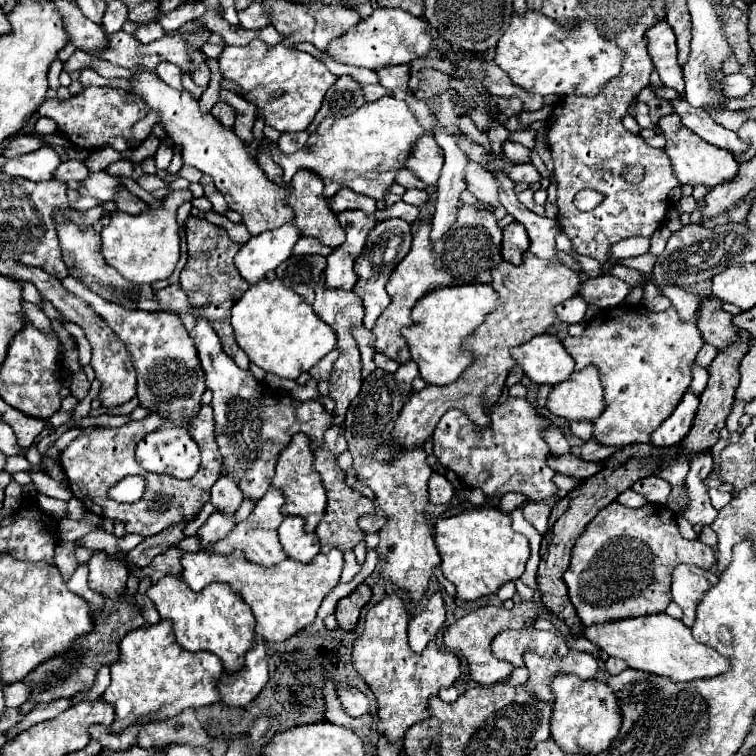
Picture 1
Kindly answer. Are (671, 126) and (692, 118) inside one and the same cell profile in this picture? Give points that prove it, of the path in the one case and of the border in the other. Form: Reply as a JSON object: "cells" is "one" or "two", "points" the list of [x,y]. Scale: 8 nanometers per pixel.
{"cells":"two","points":[[675,112],[680,116],[682,123],[700,139],[704,139],[705,142],[734,154]]}

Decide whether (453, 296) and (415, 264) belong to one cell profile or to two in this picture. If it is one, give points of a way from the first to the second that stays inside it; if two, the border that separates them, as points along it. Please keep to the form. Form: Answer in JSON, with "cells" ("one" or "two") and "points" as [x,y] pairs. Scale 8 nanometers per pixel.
{"cells":"two","points":[[406,328],[413,326],[411,314],[417,302],[420,302],[422,297],[428,296],[428,293],[431,293],[434,289],[465,284],[491,284]]}

